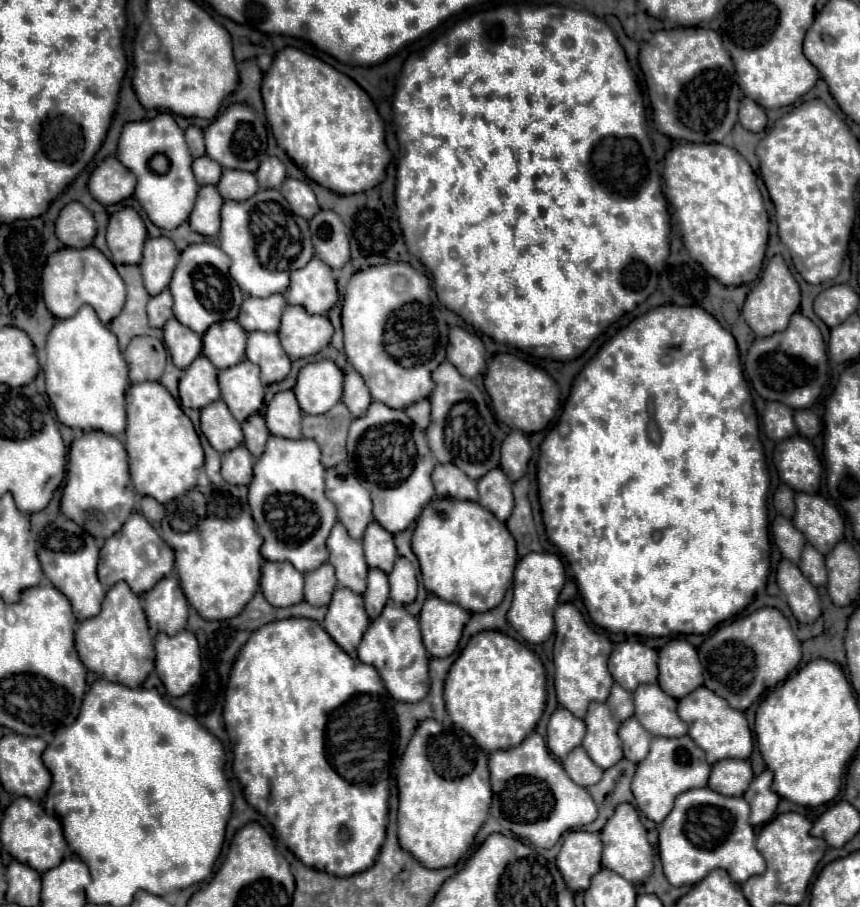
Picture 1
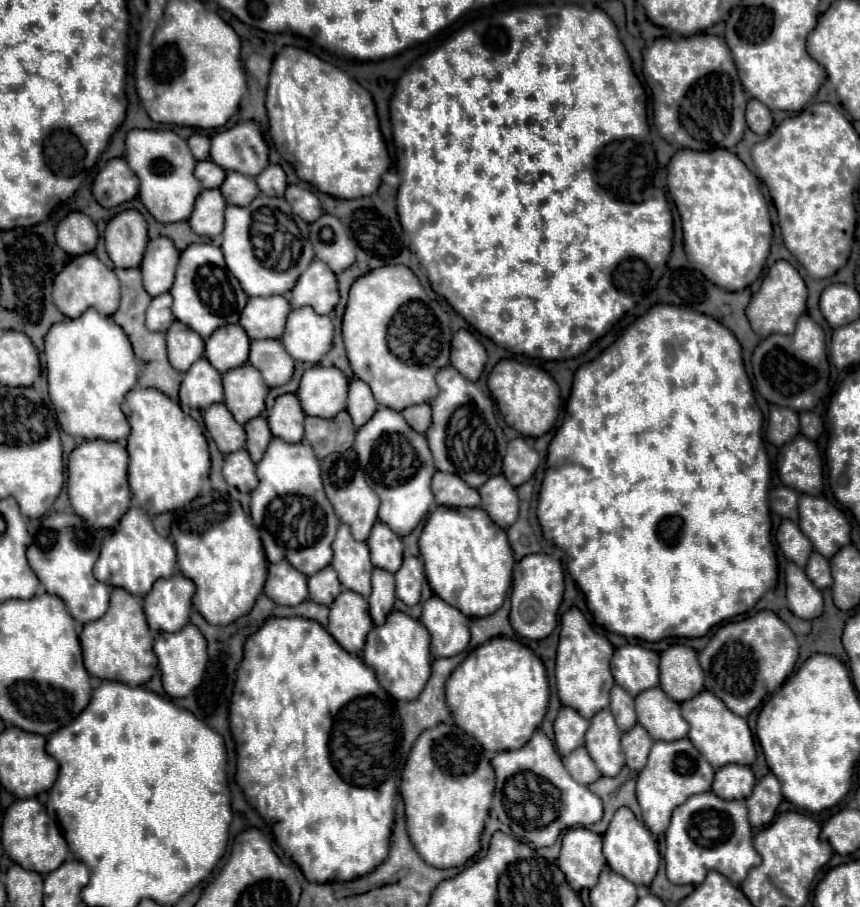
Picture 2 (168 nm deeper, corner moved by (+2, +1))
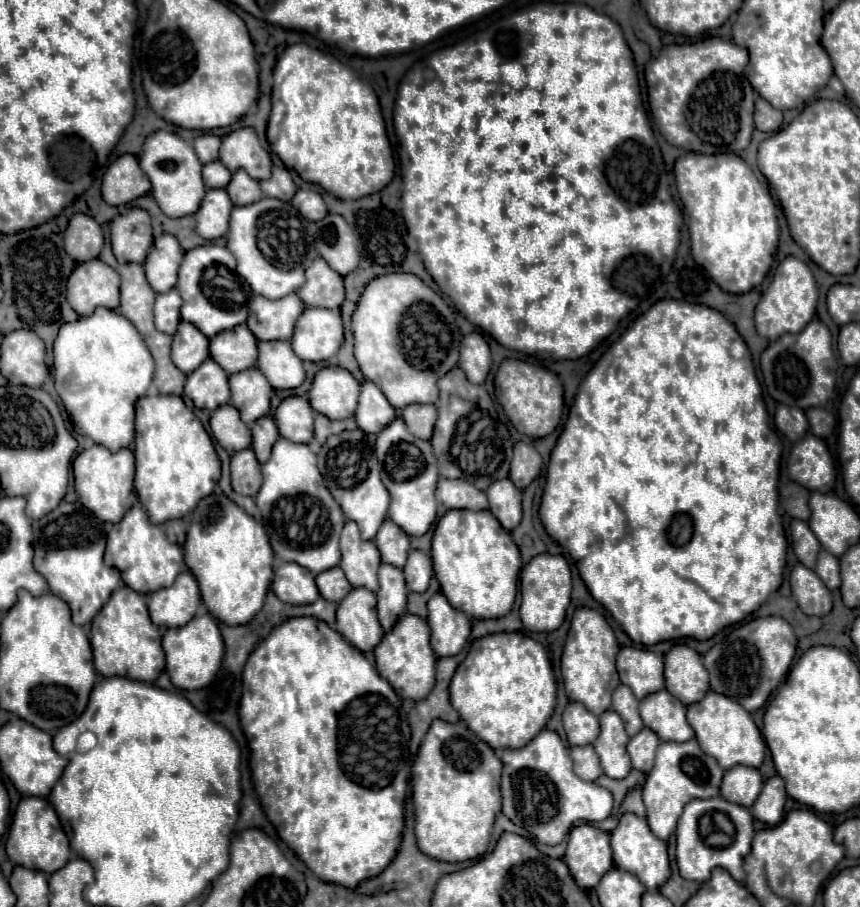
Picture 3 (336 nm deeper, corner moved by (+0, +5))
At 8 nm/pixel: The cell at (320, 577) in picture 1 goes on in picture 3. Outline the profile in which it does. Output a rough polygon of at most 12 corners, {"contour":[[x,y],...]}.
{"contour":[[336,566],[316,576],[320,596],[340,602],[352,584]]}

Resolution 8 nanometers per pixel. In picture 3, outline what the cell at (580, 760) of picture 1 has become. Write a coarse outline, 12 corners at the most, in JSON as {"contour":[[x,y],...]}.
{"contour":[[572,746],[570,758],[580,778],[594,782],[602,774],[594,748]]}

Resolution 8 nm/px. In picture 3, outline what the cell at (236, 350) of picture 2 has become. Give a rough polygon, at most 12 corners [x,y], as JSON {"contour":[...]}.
{"contour":[[240,324],[210,340],[210,356],[228,374],[256,364],[256,338]]}

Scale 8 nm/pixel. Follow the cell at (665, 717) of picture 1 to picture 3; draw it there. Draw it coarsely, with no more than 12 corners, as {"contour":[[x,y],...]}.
{"contour":[[668,690],[642,698],[644,726],[664,742],[694,738],[686,706]]}

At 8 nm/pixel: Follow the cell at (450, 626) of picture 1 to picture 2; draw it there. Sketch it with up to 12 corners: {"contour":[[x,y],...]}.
{"contour":[[442,598],[424,602],[420,622],[434,658],[468,646],[470,618]]}

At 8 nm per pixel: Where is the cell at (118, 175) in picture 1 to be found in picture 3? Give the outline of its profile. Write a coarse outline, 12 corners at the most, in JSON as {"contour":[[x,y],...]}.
{"contour":[[132,154],[112,162],[102,178],[106,204],[128,204],[150,192]]}

